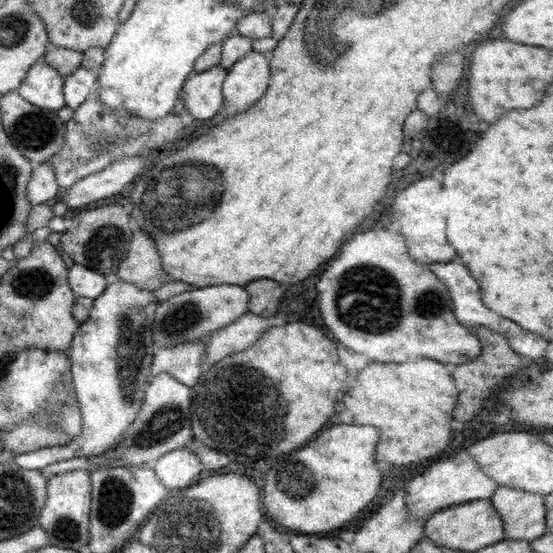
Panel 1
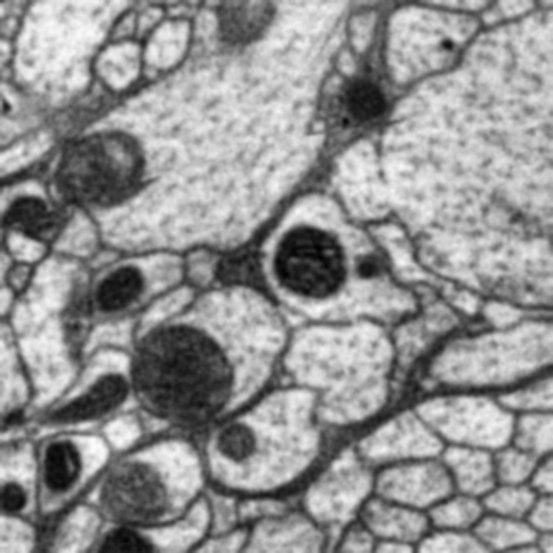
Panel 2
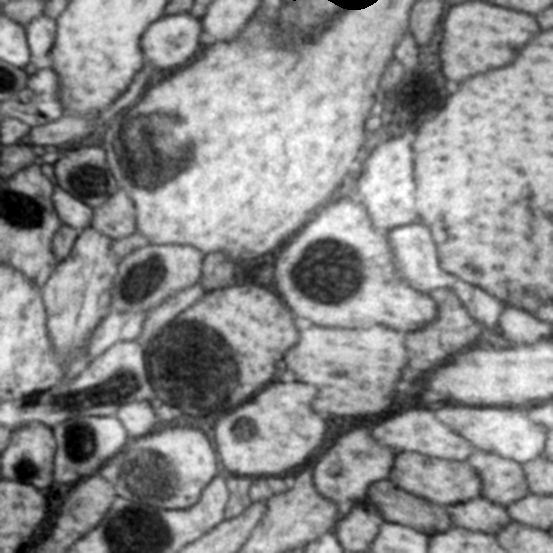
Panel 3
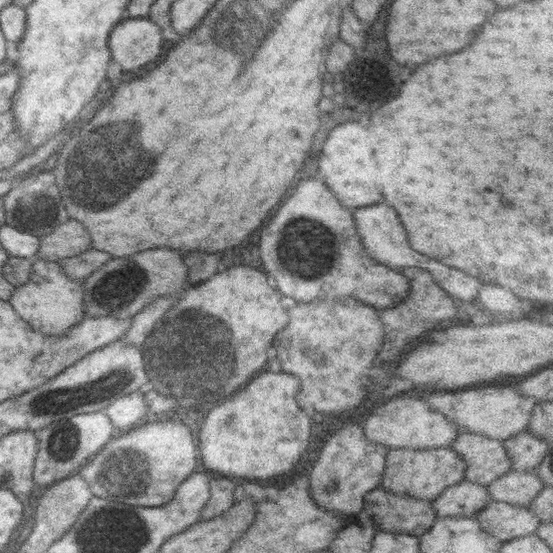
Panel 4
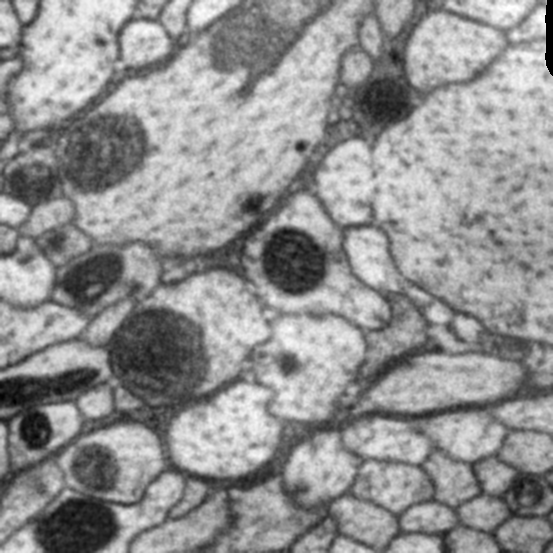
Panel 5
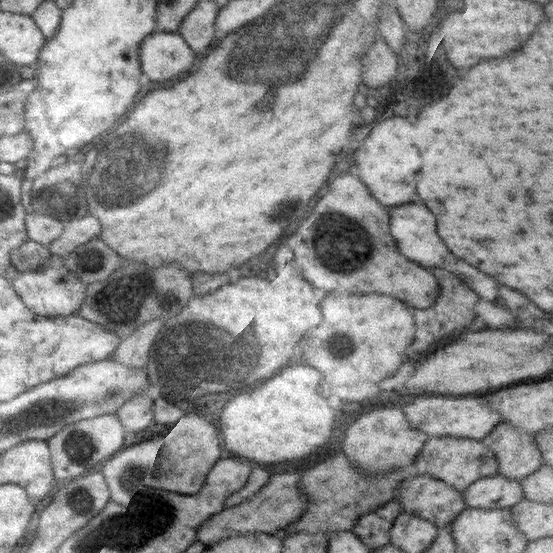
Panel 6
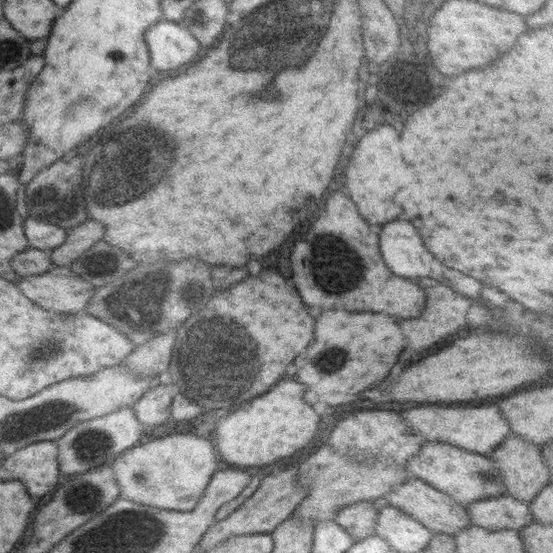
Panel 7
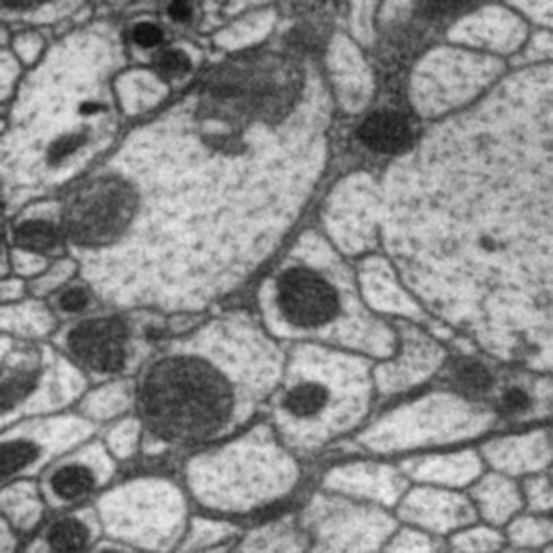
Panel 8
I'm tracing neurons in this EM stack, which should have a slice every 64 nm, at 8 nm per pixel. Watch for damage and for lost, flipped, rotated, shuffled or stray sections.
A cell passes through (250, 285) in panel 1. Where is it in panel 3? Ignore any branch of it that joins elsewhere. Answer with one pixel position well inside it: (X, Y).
(217, 272)

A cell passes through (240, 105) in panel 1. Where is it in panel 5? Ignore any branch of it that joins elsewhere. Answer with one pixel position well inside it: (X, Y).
(208, 7)

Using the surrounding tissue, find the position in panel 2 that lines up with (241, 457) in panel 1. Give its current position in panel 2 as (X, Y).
(184, 421)

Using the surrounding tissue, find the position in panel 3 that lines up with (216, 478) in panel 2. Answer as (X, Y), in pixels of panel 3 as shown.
(227, 464)

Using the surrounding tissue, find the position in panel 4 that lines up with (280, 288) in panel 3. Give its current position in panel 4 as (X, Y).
(267, 268)

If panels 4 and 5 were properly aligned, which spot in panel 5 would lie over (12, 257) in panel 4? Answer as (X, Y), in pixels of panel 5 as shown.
(1, 225)

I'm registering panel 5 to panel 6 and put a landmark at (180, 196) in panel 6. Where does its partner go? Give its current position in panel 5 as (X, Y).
(150, 184)

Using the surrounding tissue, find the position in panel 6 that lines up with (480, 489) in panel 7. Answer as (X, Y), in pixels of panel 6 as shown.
(481, 468)

